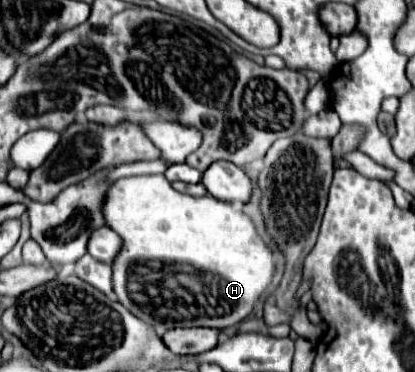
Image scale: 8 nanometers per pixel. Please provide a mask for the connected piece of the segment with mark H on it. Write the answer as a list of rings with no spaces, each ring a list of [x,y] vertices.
[[[140,175],[140,177],[126,177],[126,179],[118,179],[110,185],[110,191],[106,193],[106,207],[102,207],[102,215],[106,215],[106,225],[116,231],[122,239],[122,251],[118,251],[118,259],[114,259],[112,263],[112,287],[114,293],[118,297],[118,301],[138,319],[142,319],[144,323],[148,323],[150,327],[154,327],[158,331],[158,335],[162,335],[168,329],[176,329],[176,327],[210,327],[210,329],[224,329],[224,327],[232,327],[238,325],[242,319],[246,319],[252,309],[254,303],[258,301],[260,293],[266,291],[266,287],[272,281],[274,275],[274,259],[270,249],[264,245],[264,241],[258,237],[252,221],[242,213],[236,211],[232,207],[243,207],[246,203],[241,201],[222,201],[214,199],[212,195],[204,195],[204,197],[192,197],[186,193],[178,193],[176,189],[172,189],[172,185],[168,183],[168,179],[164,175]]]

